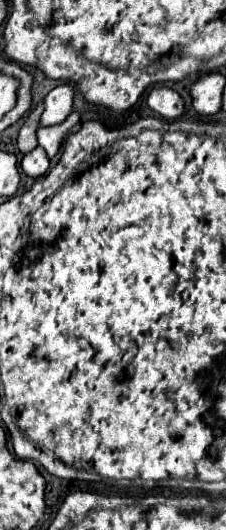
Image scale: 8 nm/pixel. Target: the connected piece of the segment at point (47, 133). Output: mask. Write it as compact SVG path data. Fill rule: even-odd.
M73 112L65 122L55 124L55 126L41 126L37 130L37 138L39 138L39 146L43 146L49 154L49 158L55 158L63 140L75 130L75 126L79 124L79 112Z

